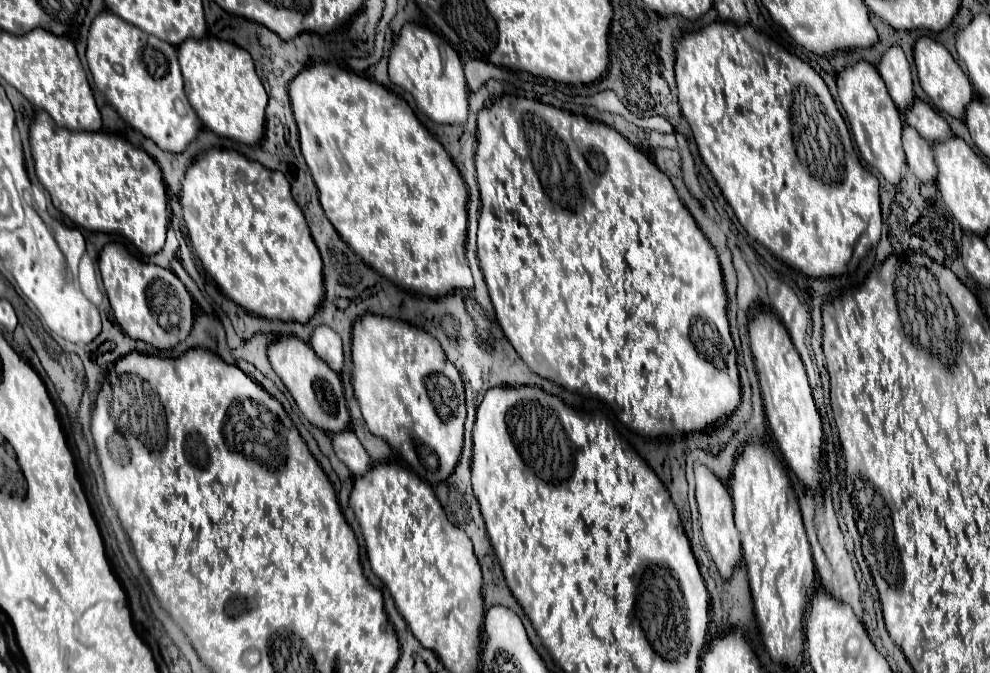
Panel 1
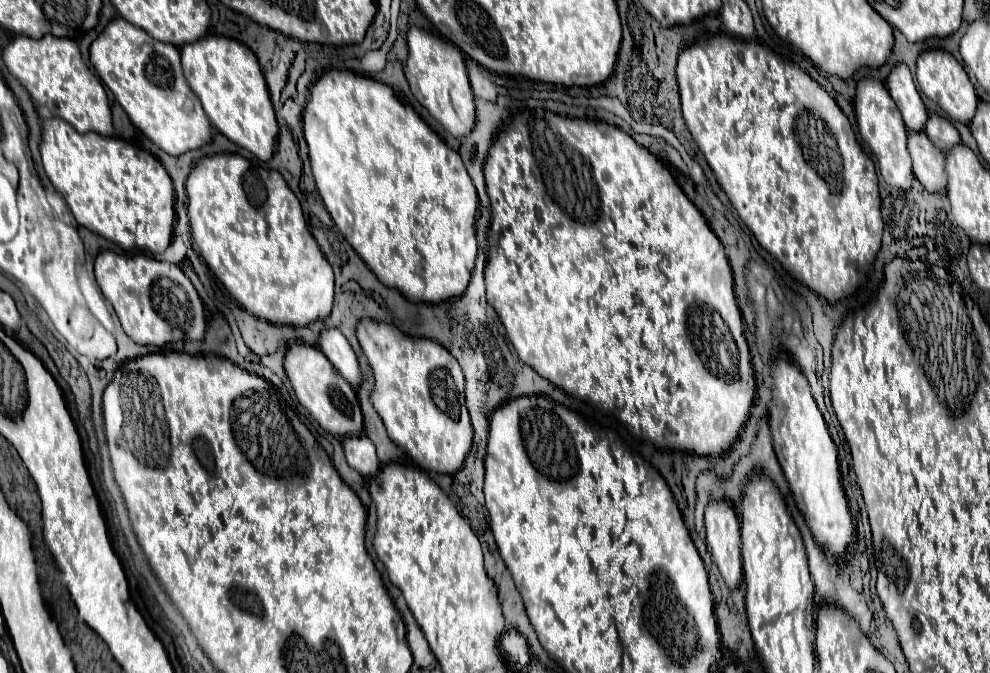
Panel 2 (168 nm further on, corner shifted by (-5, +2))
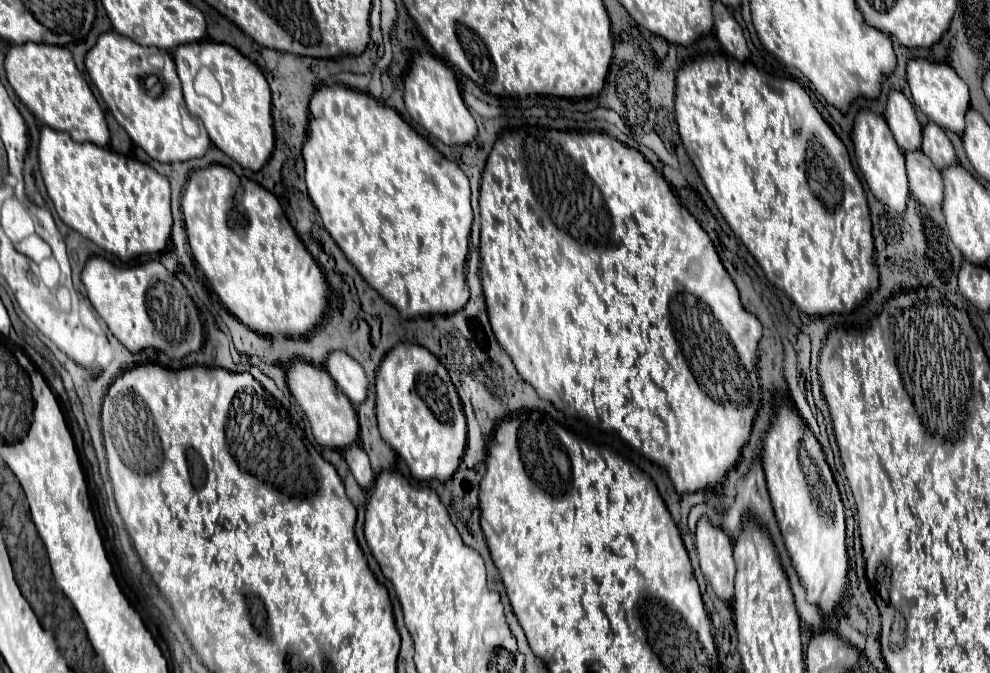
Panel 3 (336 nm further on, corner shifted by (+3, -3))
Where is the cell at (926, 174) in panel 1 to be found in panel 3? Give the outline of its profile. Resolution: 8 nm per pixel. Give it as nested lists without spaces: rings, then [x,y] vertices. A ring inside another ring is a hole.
[[[921,150],[905,154],[905,158],[907,158],[911,194],[925,208],[941,208],[941,204],[943,204],[941,172],[935,170],[935,166],[931,166],[931,162],[927,162],[927,156]]]

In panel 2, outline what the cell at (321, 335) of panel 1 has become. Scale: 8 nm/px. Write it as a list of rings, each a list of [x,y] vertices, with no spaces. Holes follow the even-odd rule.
[[[323,329],[319,337],[319,349],[325,353],[325,357],[329,357],[343,379],[351,383],[353,389],[357,389],[361,383],[361,369],[345,335],[339,329]]]

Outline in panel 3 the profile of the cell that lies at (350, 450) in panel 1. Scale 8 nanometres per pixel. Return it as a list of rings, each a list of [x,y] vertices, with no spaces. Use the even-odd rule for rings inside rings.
[[[353,444],[351,448],[345,450],[345,460],[347,460],[355,480],[359,482],[359,486],[369,488],[373,482],[373,470],[371,470],[371,464],[369,464],[365,450],[359,444]]]

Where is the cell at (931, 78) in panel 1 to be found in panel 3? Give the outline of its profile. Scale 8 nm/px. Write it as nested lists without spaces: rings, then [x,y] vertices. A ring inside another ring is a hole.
[[[911,60],[907,64],[907,82],[911,88],[913,102],[917,108],[935,124],[939,124],[945,130],[951,130],[955,134],[961,134],[965,130],[965,112],[969,110],[969,90],[963,78],[949,66],[949,64],[937,64],[927,60]]]

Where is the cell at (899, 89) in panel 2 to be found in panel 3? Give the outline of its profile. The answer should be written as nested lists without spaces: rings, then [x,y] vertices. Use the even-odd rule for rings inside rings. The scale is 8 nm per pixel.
[[[901,92],[889,94],[885,116],[895,136],[895,142],[903,152],[913,152],[921,148],[921,124],[915,116],[911,102]]]

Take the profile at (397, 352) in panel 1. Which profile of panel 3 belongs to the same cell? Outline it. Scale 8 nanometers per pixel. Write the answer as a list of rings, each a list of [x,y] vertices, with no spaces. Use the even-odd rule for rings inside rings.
[[[399,342],[395,344],[383,358],[379,370],[377,370],[377,426],[381,438],[405,460],[409,472],[419,480],[449,480],[465,452],[467,442],[467,426],[463,408],[459,402],[459,396],[455,392],[455,386],[447,374],[447,370],[441,366],[441,362],[423,346]]]

